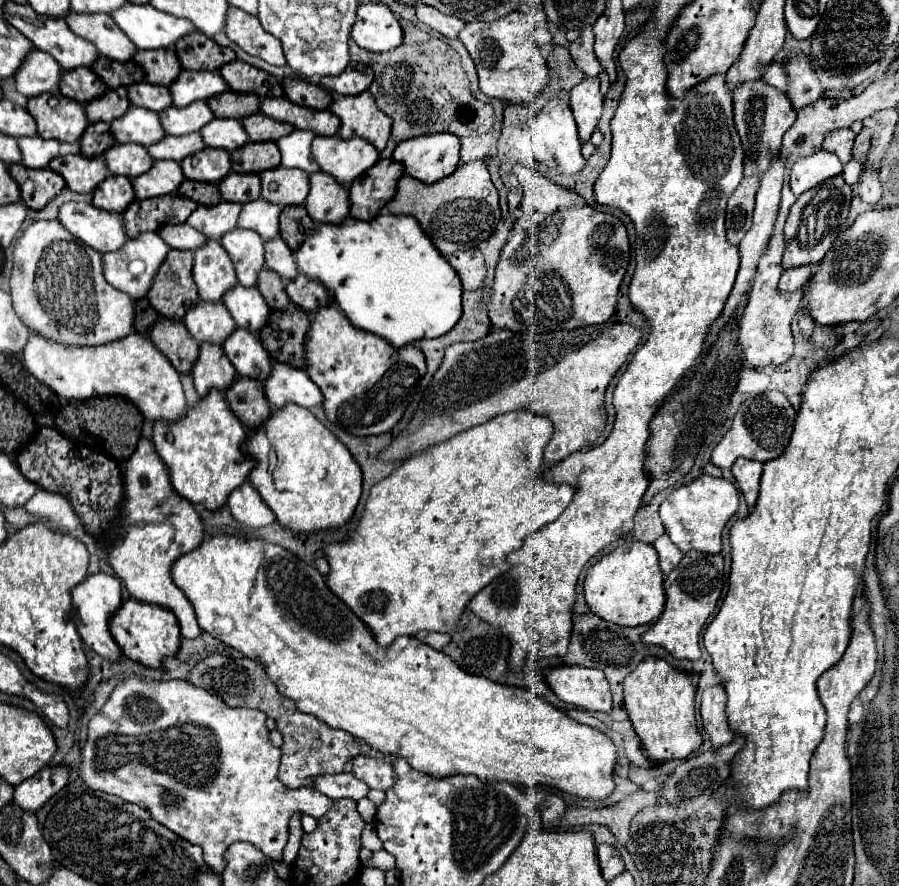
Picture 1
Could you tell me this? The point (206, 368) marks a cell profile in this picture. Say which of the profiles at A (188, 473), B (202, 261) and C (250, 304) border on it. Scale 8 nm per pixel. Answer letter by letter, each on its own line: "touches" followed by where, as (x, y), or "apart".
A: touches (210, 389)
B: apart
C: apart

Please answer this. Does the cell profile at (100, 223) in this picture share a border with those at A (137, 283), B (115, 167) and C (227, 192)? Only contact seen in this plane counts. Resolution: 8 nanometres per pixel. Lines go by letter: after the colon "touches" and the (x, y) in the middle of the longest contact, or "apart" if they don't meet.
A: touches (116, 249)
B: apart
C: apart

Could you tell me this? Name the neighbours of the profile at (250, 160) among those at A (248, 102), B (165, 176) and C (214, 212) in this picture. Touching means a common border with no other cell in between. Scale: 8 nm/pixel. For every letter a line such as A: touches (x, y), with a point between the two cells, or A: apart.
A: apart
B: apart
C: apart

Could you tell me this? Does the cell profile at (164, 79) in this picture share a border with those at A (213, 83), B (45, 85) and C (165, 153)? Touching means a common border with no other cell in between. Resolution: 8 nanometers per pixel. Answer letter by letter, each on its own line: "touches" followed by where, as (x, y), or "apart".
A: touches (176, 78)
B: apart
C: apart

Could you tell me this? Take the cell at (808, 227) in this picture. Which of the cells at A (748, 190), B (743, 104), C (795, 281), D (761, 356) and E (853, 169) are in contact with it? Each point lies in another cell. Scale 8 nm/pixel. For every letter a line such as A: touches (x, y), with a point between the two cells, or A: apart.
A: apart
B: apart
C: touches (800, 265)
D: touches (783, 234)
E: touches (845, 181)

